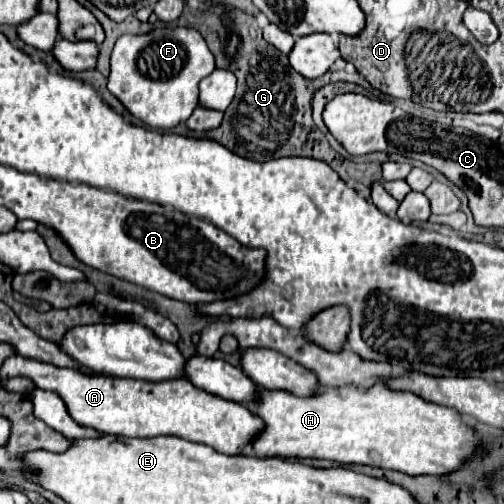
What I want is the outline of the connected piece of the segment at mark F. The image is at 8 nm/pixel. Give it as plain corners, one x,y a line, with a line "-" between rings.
157,21
149,33
121,35
111,59
113,71
107,89
153,129
171,129
187,121
199,105
199,81
215,69
215,59
197,29
163,21

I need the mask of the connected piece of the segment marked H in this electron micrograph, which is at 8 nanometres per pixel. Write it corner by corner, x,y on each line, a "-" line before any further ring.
377,383
369,389
327,387
317,389
317,393
311,397
297,397
289,391
259,389
257,401
249,407
265,423
263,431
251,439
251,451
257,457
315,457
337,463
373,465
381,469
403,471
409,475
443,475
455,471
477,445
473,429
461,421
457,411
427,403
409,391
393,391
383,383

